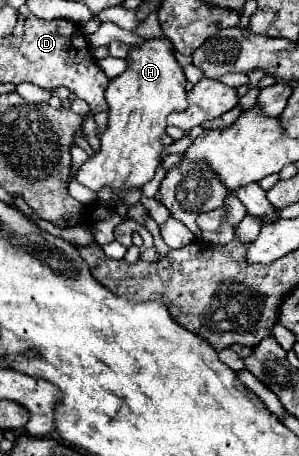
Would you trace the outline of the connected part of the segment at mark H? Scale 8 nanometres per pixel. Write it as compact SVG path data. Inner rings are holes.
M155 38L155 40L145 40L139 46L131 46L129 54L127 54L127 70L123 74L119 74L117 78L113 78L105 90L105 100L109 104L109 128L107 132L101 136L101 152L95 154L93 158L89 158L77 172L75 180L83 186L87 186L89 190L97 192L103 186L111 186L115 190L115 194L129 190L131 186L141 188L145 182L149 182L157 170L157 166L161 164L159 156L163 152L163 144L161 144L161 136L165 134L167 128L167 116L171 112L179 112L187 108L187 92L185 92L185 84L187 78L183 74L183 68L177 64L175 60L175 48L167 38Z

